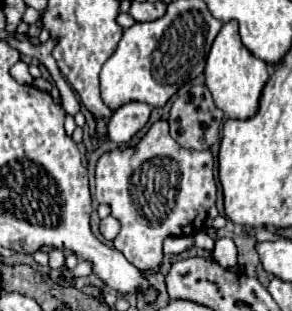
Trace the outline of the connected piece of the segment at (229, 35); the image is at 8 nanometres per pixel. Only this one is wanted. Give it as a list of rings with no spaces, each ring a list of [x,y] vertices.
[[[237,21],[225,23],[211,45],[205,65],[205,85],[211,91],[215,105],[229,119],[249,119],[259,109],[261,89],[265,87],[267,79],[269,79],[269,67],[261,59],[253,57],[247,51],[247,47],[241,43]]]

